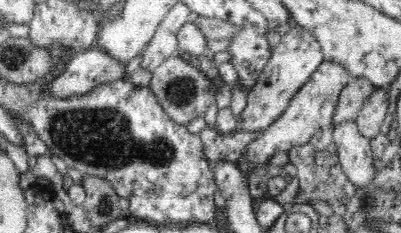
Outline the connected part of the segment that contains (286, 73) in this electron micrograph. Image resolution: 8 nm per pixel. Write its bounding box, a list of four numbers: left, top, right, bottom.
[238,25,323,132]

